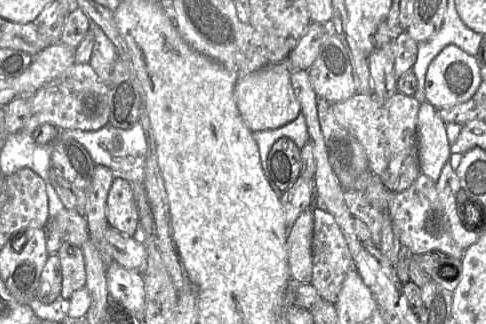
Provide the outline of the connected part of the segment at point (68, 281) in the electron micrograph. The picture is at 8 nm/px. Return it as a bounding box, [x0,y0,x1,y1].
[57,241,86,301]

